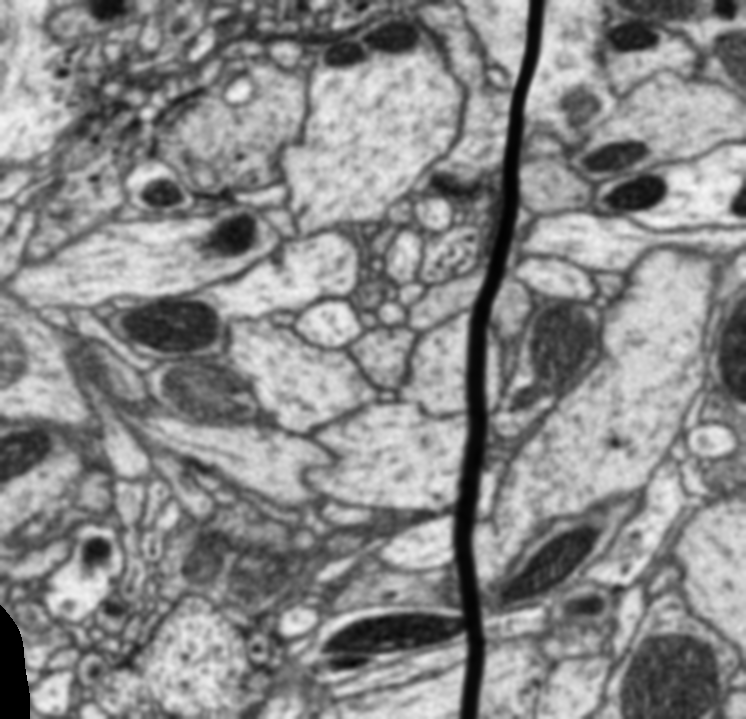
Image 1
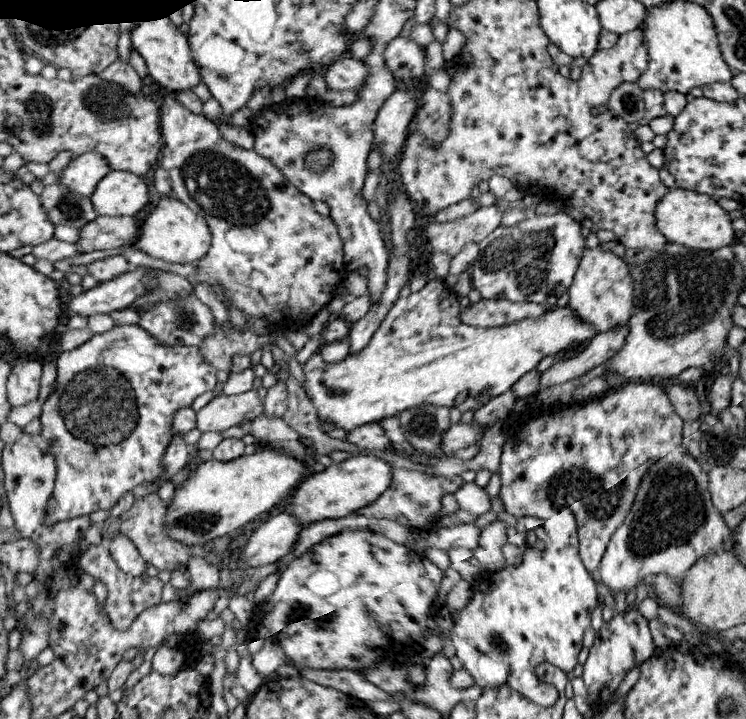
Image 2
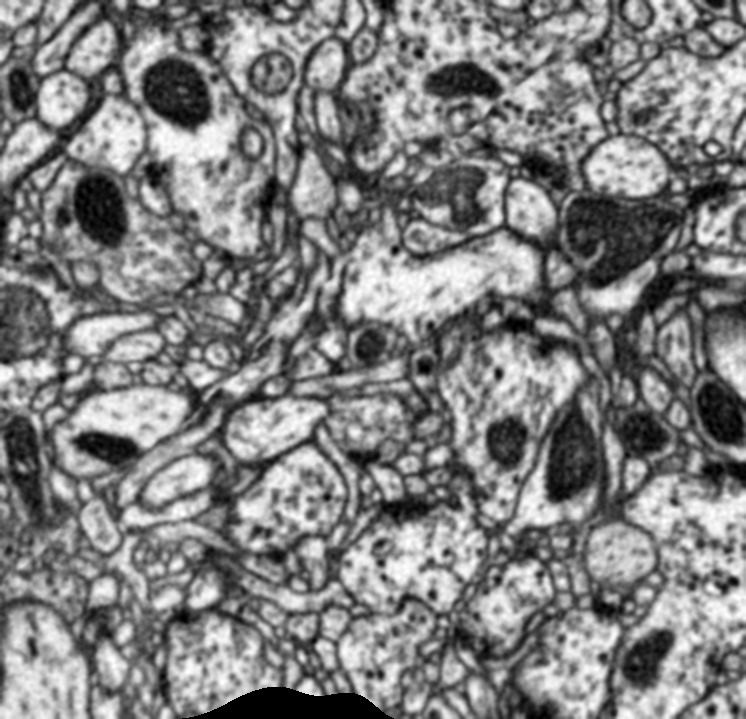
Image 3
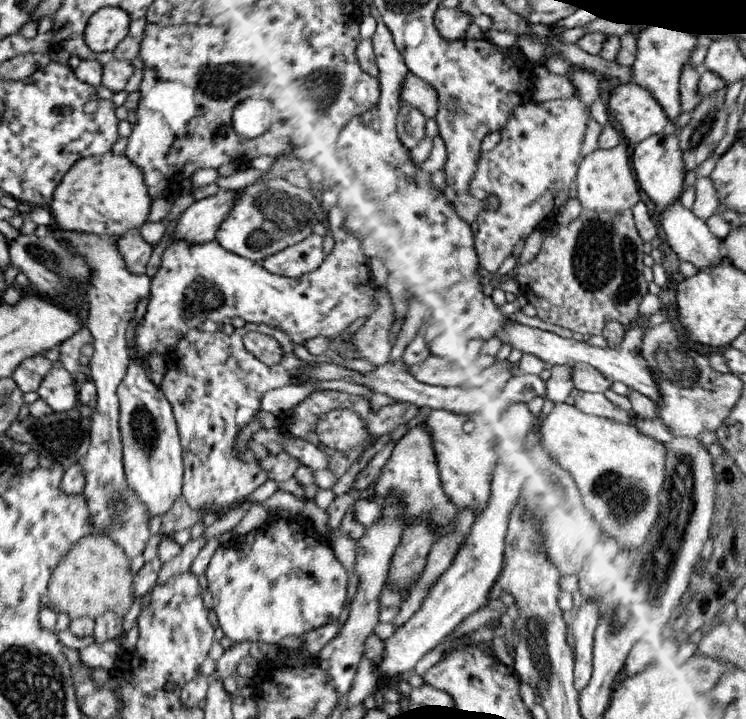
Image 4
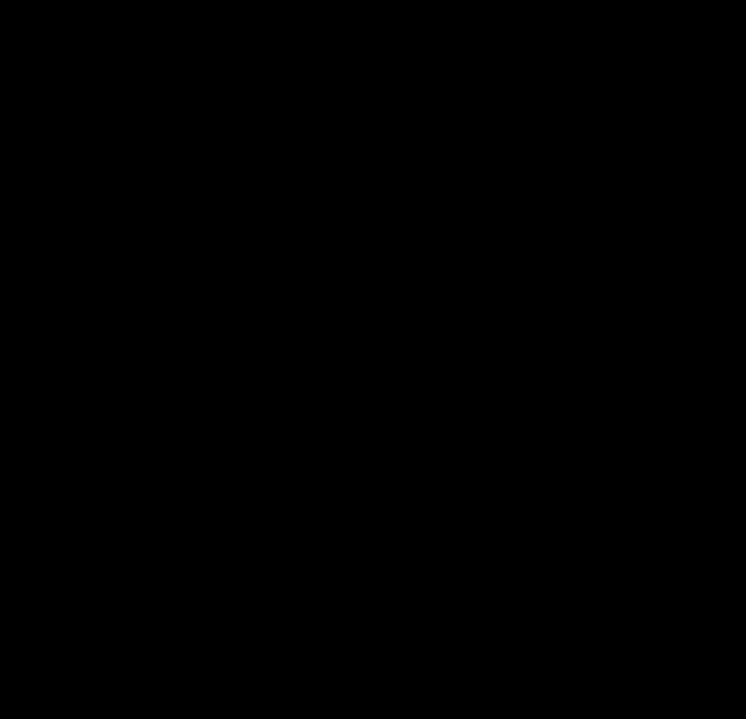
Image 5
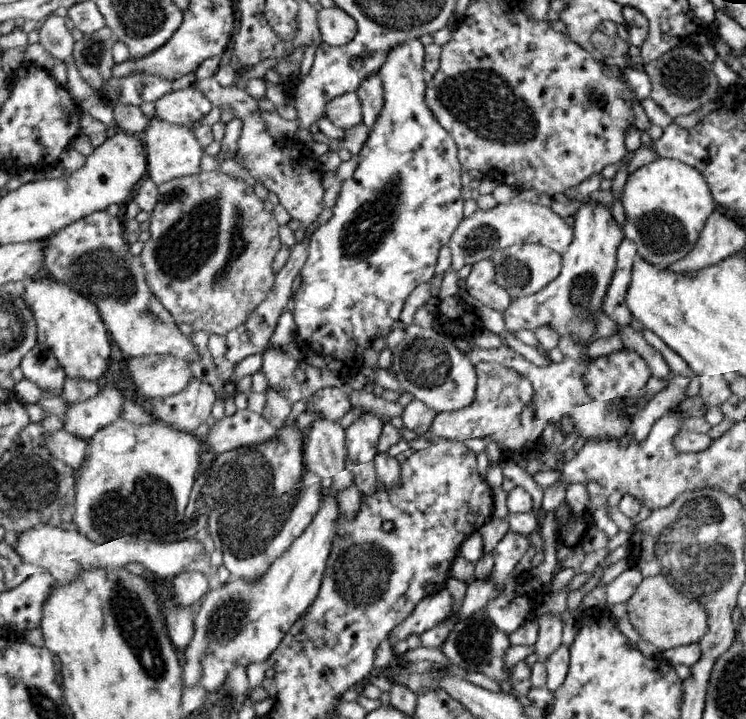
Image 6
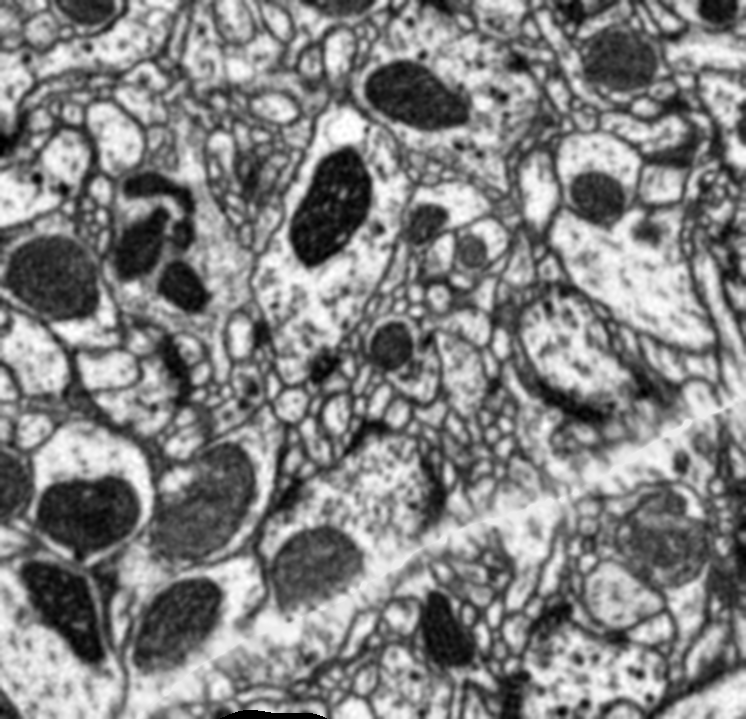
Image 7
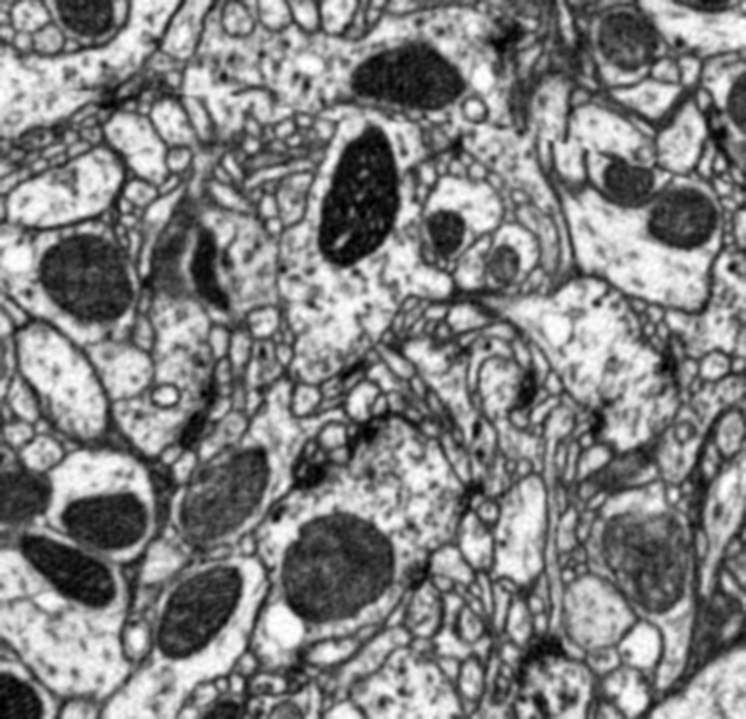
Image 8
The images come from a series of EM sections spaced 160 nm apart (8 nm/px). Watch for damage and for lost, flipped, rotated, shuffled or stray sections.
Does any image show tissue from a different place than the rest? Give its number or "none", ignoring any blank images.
1

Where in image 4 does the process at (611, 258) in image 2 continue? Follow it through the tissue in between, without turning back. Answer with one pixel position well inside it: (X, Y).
(197, 224)

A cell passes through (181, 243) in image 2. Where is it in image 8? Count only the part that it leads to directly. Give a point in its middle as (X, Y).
(134, 136)

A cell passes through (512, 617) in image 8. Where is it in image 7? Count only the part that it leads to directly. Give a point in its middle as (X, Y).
(517, 629)

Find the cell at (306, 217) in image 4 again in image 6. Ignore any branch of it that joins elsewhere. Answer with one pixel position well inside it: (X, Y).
(524, 270)

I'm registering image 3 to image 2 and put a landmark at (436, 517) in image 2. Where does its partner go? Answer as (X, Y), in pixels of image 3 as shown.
(371, 446)

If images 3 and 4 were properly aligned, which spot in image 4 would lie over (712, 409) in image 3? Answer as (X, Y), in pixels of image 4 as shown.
(5, 404)

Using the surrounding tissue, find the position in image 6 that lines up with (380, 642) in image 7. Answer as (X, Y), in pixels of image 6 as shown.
(416, 650)

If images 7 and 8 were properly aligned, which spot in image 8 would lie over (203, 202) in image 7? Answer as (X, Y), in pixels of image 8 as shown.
(229, 203)

